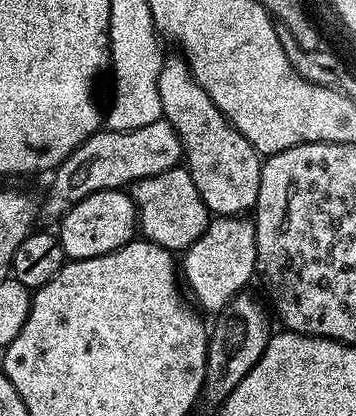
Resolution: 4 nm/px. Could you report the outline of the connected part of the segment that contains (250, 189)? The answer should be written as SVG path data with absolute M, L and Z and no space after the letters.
M174 55L164 59L157 90L161 94L162 117L170 122L182 142L185 166L193 178L194 186L212 215L243 216L250 213L257 202L257 190L261 186L261 153L217 110L213 98L209 98L209 94L205 94L203 87L195 81L191 67L182 55Z

